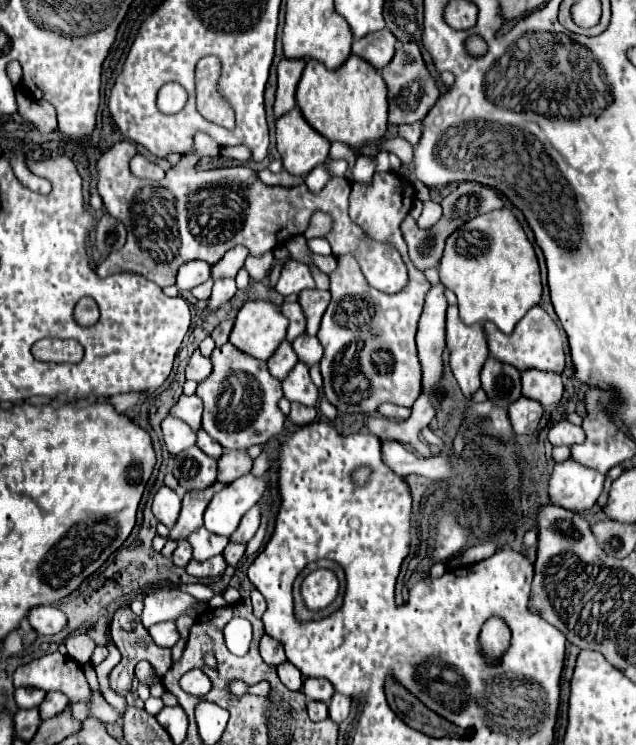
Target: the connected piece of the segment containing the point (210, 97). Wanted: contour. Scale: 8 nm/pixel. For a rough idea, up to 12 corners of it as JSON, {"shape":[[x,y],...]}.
{"shape":[[217,57],[197,63],[197,109],[219,125],[235,125],[229,101],[219,93]]}

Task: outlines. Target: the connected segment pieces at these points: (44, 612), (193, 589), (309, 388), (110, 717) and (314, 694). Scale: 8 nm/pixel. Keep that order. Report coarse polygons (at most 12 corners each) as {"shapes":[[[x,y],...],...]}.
{"shapes":[[[53,605],[29,611],[31,627],[41,635],[57,635],[67,615]],[[202,584],[180,585],[177,588],[208,602],[215,595]],[[307,363],[283,379],[285,399],[313,405],[319,391],[311,383]],[[92,692],[88,702],[71,705],[73,717],[85,721],[89,715],[103,723],[119,721],[117,711]],[[305,679],[307,699],[329,703],[335,689],[327,679]]]}

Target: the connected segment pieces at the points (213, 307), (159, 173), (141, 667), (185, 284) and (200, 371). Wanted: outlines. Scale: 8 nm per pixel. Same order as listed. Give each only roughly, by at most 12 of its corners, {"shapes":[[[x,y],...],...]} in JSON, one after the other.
{"shapes":[[[217,279],[205,317],[229,303],[237,293],[235,279]],[[137,153],[131,173],[159,181],[165,171],[147,155]],[[139,661],[135,675],[141,683],[151,685],[155,679],[153,667]],[[183,263],[177,275],[179,291],[191,291],[211,277],[211,265]],[[195,351],[187,363],[187,379],[211,375],[211,361]]]}

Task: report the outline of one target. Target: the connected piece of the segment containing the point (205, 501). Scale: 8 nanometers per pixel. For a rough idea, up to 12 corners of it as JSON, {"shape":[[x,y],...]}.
{"shape":[[225,485],[187,491],[171,539],[187,539],[203,525],[211,497]]}

